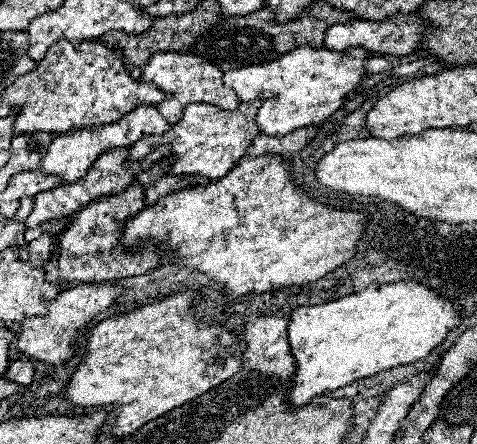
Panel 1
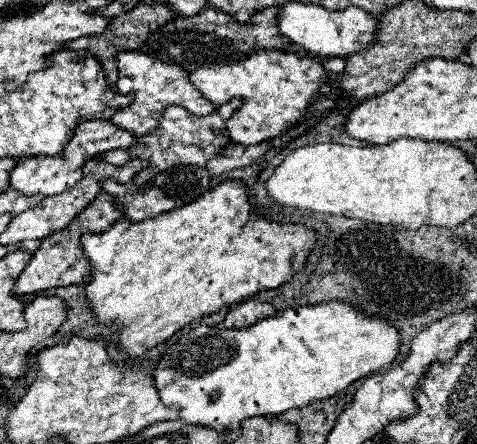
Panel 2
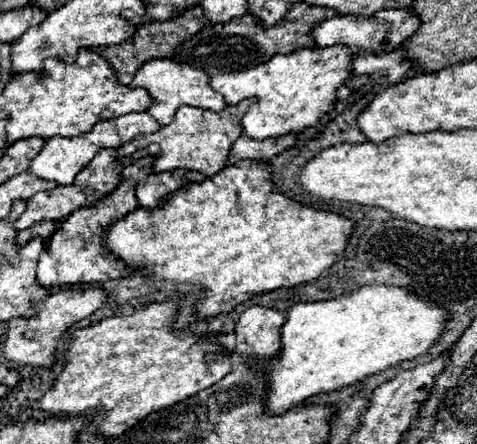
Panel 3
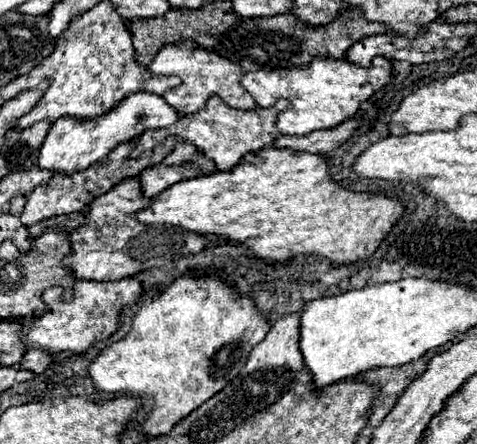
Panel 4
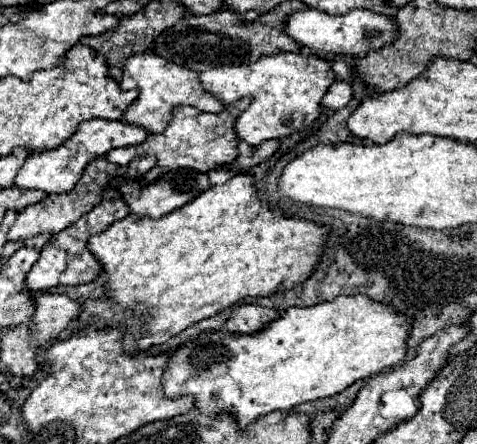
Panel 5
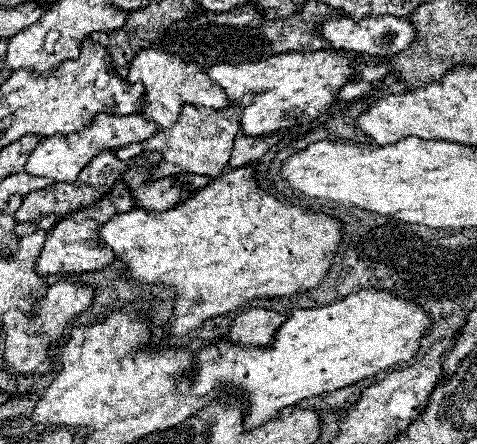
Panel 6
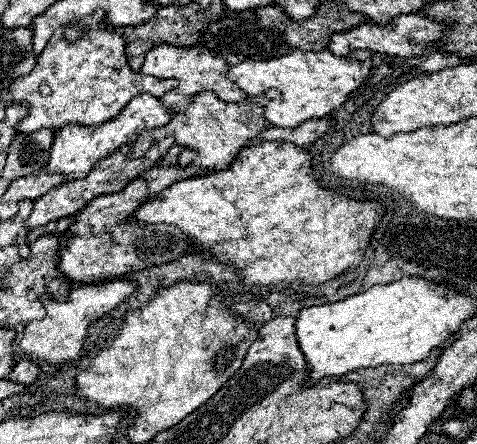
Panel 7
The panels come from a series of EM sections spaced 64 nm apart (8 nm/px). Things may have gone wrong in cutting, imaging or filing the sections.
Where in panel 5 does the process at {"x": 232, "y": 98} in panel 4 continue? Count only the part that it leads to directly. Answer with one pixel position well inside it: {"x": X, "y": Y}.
{"x": 163, "y": 86}

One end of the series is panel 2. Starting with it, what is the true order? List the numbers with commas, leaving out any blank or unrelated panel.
2, 5, 6, 3, 1, 7, 4

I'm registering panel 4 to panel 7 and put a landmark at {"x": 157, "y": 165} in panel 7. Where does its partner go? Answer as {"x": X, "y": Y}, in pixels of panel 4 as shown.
{"x": 151, "y": 167}

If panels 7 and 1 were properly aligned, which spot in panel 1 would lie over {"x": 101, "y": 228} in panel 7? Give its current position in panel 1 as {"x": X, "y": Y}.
{"x": 105, "y": 229}

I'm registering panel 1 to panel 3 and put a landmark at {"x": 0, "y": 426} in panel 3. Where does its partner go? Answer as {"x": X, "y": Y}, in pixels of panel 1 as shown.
{"x": 7, "y": 425}

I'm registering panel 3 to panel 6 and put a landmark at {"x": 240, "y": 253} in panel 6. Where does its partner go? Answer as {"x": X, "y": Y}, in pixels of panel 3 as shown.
{"x": 239, "y": 254}

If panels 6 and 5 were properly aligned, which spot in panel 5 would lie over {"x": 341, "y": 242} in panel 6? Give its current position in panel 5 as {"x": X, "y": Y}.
{"x": 340, "y": 243}

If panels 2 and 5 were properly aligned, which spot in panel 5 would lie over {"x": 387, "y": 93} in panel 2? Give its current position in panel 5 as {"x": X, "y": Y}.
{"x": 387, "y": 93}

